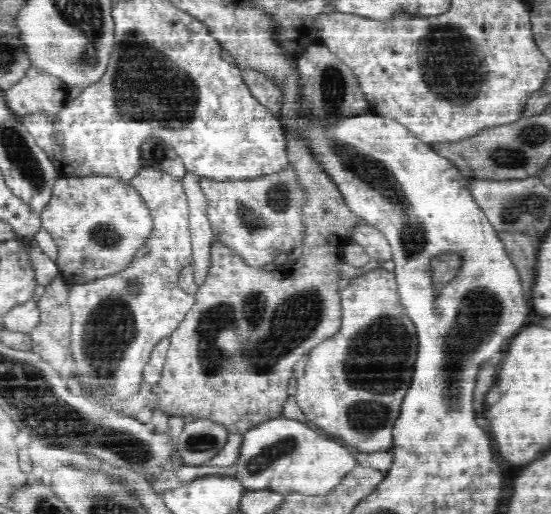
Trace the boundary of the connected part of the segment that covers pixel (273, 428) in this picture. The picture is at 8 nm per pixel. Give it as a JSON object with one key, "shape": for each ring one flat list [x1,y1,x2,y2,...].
{"shape":[[282,415,245,433,245,443,235,468,236,478,249,490,270,490,285,497,327,497,342,484,347,473,359,465,355,451,349,451,340,440]]}

